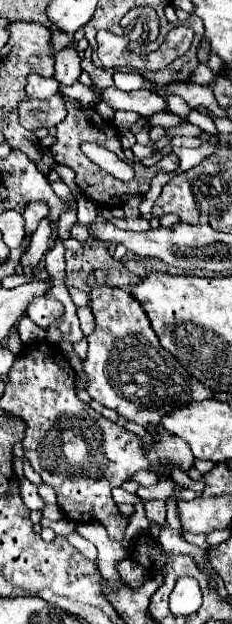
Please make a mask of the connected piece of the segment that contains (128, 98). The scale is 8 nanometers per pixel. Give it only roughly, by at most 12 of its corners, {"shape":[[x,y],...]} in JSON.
{"shape":[[98,90],[116,110],[140,116],[166,112],[168,104],[150,90]]}

